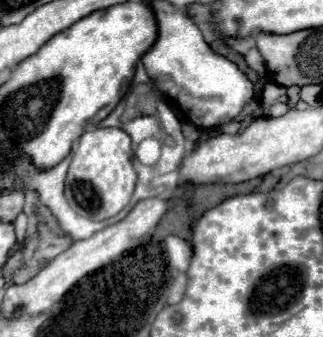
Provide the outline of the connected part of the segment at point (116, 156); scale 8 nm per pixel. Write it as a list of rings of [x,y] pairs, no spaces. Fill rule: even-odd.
[[[92,127],[82,133],[78,147],[71,150],[70,165],[64,179],[64,195],[70,207],[92,221],[104,221],[118,215],[132,199],[136,171],[132,165],[132,141],[128,133],[116,127]]]

